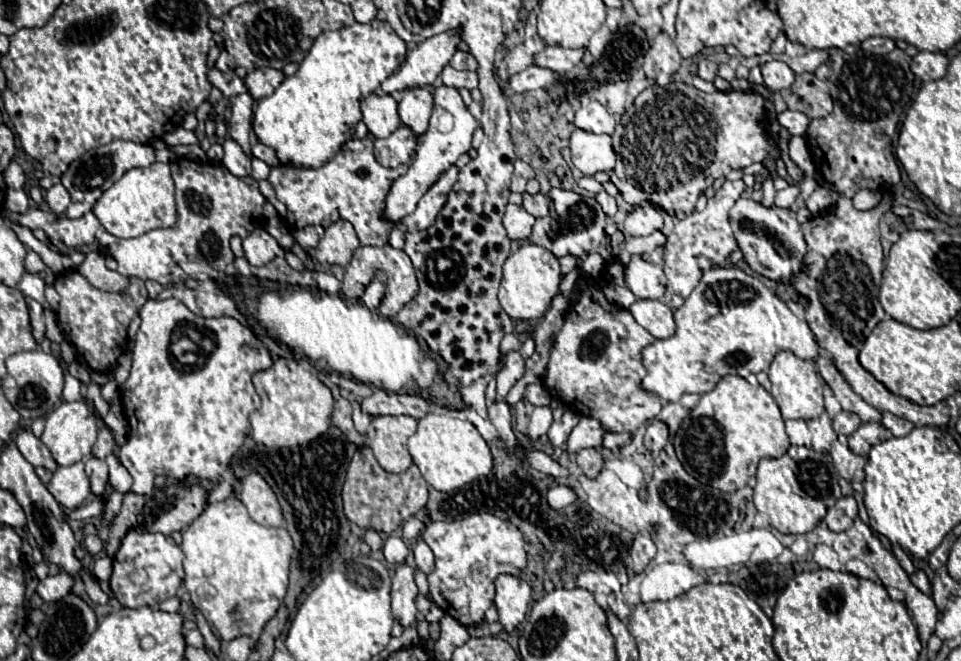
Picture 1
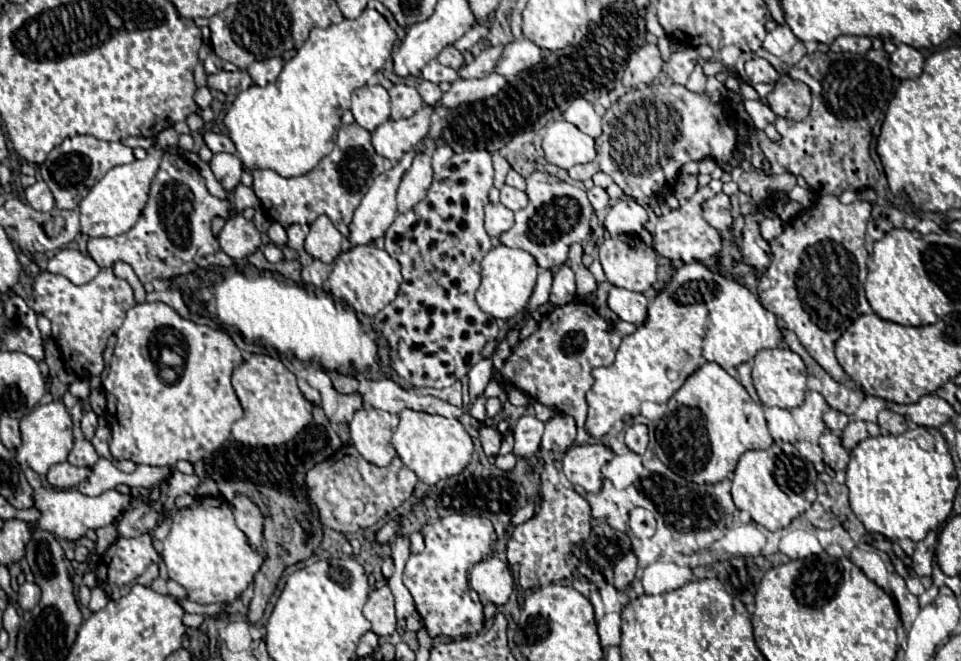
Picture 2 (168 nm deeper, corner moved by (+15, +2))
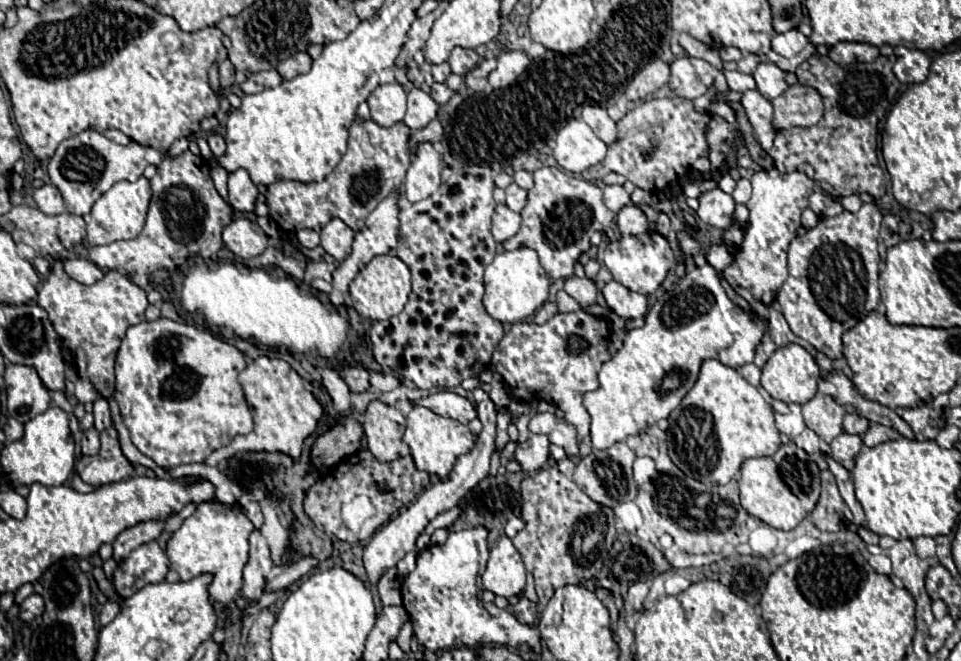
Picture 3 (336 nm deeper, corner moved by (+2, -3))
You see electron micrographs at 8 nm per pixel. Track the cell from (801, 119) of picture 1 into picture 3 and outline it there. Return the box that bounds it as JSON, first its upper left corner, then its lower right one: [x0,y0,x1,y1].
[741,91,775,151]

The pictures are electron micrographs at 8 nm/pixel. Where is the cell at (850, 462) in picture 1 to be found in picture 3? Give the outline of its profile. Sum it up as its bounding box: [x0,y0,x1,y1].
[831,433,861,471]

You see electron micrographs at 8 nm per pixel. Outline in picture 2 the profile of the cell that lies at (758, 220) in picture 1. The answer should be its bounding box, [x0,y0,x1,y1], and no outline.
[704,192,734,232]

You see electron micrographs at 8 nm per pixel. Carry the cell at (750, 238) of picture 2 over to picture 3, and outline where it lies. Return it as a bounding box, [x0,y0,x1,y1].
[721,169,813,305]

